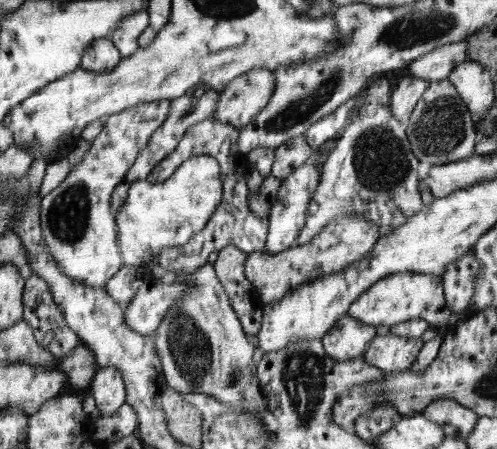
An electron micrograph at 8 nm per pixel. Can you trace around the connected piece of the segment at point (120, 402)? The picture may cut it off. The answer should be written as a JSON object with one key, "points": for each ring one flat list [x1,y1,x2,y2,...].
{"points":[[100,368,92,380,91,395,96,400,96,407,101,415,114,416,125,405,128,394,125,382,116,368]]}

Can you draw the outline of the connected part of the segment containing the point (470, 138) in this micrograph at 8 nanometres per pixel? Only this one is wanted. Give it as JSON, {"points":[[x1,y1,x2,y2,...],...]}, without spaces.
{"points":[[448,79,430,83,420,102,413,108,405,127,413,153,419,161,428,162,431,166,468,159,476,152,479,142,472,113,457,88]]}

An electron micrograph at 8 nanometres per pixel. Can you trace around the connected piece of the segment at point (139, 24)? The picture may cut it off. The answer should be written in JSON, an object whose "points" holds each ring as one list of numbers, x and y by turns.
{"points":[[147,9,134,15,126,16,118,24,117,30,113,31,110,39,120,50,122,58,130,56,136,52,139,46,139,36,149,25,149,15]]}

